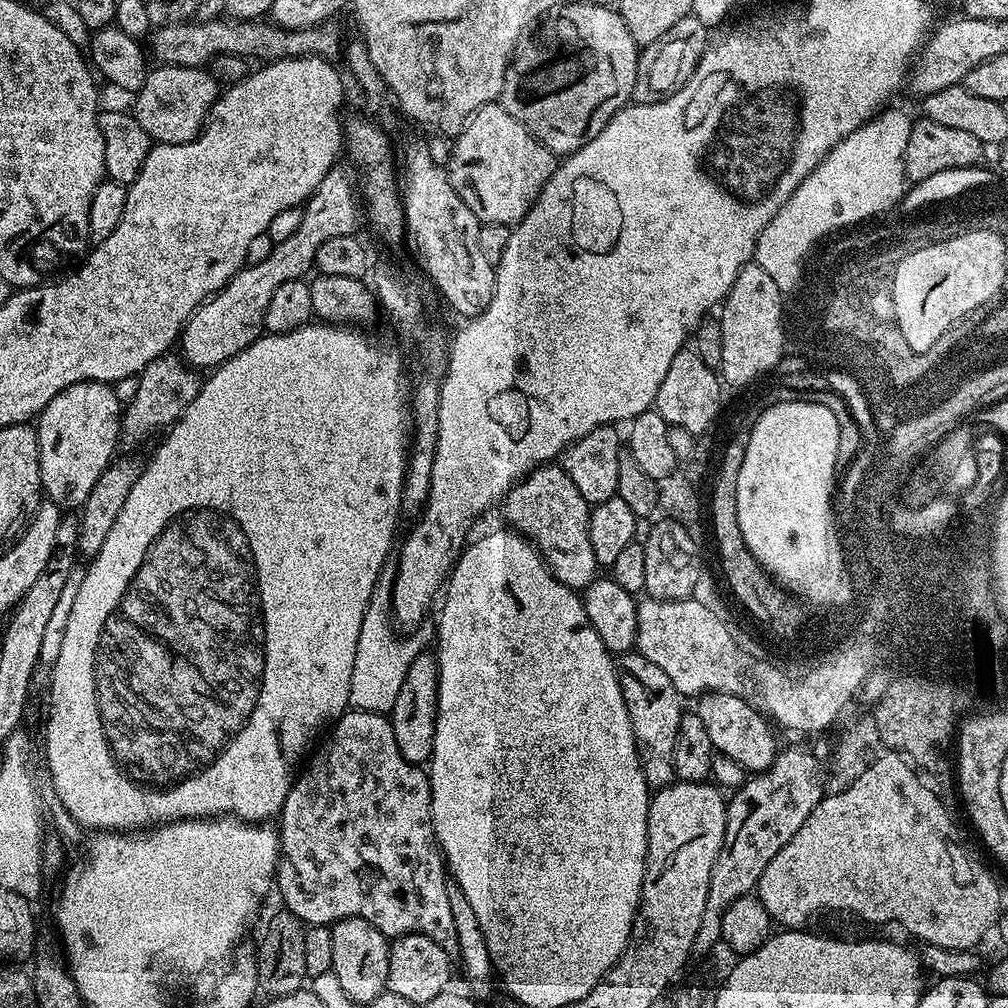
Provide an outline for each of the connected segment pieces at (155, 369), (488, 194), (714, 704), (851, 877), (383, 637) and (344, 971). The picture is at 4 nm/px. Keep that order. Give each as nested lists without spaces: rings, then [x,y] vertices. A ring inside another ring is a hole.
[[[165,354],[148,363],[139,375],[137,393],[132,400],[127,401],[123,409],[120,440],[123,443],[140,444],[151,432],[175,424],[190,402],[197,397],[202,384],[201,375],[185,364],[179,355]]]
[[[500,102],[482,106],[453,144],[452,161],[446,164],[448,177],[458,198],[470,206],[481,224],[519,224],[558,167],[557,153],[538,142]]]
[[[706,692],[695,701],[694,711],[706,725],[706,734],[710,734],[713,749],[732,759],[745,773],[765,772],[775,762],[778,743],[776,744],[775,738],[772,737],[773,725],[742,697],[721,692]]]
[[[887,756],[887,759],[880,760],[880,763],[876,764],[870,772],[853,775],[851,777],[852,785],[850,785],[849,788],[844,788],[841,792],[834,793],[833,796],[832,793],[825,795],[824,799],[818,802],[818,806],[814,806],[814,810],[810,810],[810,818],[806,818],[806,822],[802,822],[802,826],[798,829],[798,834],[794,834],[794,838],[790,838],[790,842],[786,842],[786,846],[782,846],[782,850],[778,850],[778,854],[774,854],[774,858],[770,858],[770,862],[767,864],[766,870],[762,870],[762,878],[758,878],[758,882],[754,889],[754,895],[760,899],[762,906],[766,906],[769,916],[772,917],[773,921],[775,921],[777,925],[783,926],[788,930],[800,930],[807,925],[804,923],[806,923],[811,916],[820,916],[823,912],[845,912],[846,915],[857,916],[858,919],[865,920],[868,924],[901,924],[901,926],[904,927],[910,935],[917,936],[917,938],[920,939],[920,942],[923,942],[924,944],[933,944],[936,947],[942,948],[953,948],[956,951],[975,949],[977,947],[975,944],[978,943],[979,940],[991,930],[991,928],[993,931],[994,925],[997,923],[998,917],[1002,912],[1002,909],[1000,909],[1000,888],[996,885],[996,880],[991,876],[991,871],[989,871],[987,867],[972,868],[972,864],[968,864],[968,860],[964,860],[964,852],[960,852],[960,848],[956,848],[956,836],[952,836],[952,828],[948,828],[948,823],[952,820],[944,820],[944,814],[949,809],[946,808],[940,812],[941,806],[945,803],[941,801],[939,804],[936,804],[937,799],[935,798],[935,800],[932,800],[932,796],[928,796],[932,788],[928,787],[925,783],[923,784],[923,782],[920,781],[914,773],[916,772],[912,766],[903,763],[902,760],[896,759],[895,756]]]
[[[391,571],[381,572],[376,589],[368,600],[366,614],[362,618],[362,630],[358,634],[358,650],[354,654],[354,674],[350,678],[350,698],[348,699],[349,705],[358,712],[388,714],[392,711],[395,698],[402,690],[402,682],[406,681],[411,663],[422,652],[422,646],[416,634],[408,634],[401,638],[393,625],[393,579]]]
[[[353,916],[345,920],[337,920],[335,924],[331,925],[331,929],[334,942],[331,972],[338,978],[347,997],[358,1006],[366,1006],[370,1002],[374,1002],[374,998],[382,995],[388,986],[389,937],[382,935],[370,922]]]

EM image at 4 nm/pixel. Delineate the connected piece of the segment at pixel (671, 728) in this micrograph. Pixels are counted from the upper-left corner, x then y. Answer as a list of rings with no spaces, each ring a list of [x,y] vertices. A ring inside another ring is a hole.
[[[638,651],[621,652],[618,656],[618,671],[622,698],[630,714],[630,726],[634,730],[636,749],[640,755],[640,765],[649,789],[659,790],[676,780],[674,770],[674,742],[678,738],[680,719],[686,708],[682,706],[682,697],[674,690],[674,682],[666,678],[665,672],[658,670],[650,658]]]

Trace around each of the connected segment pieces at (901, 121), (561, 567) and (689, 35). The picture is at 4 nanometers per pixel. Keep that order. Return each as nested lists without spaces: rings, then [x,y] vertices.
[[[885,107],[880,115],[842,138],[842,142],[838,142],[838,146],[834,146],[825,160],[800,183],[798,190],[794,190],[782,210],[770,218],[766,230],[762,230],[754,262],[783,288],[794,287],[800,260],[820,233],[859,216],[868,216],[868,212],[894,206],[903,199],[906,191],[904,155],[914,120],[892,107]]]
[[[559,463],[541,464],[529,476],[518,480],[504,497],[503,508],[507,527],[519,532],[539,552],[558,582],[573,590],[583,590],[597,579],[598,565],[590,546],[590,506]]]
[[[694,14],[682,18],[682,22],[674,22],[658,42],[643,45],[638,70],[636,71],[636,85],[632,91],[635,103],[653,104],[670,98],[688,79],[695,74],[704,51],[710,43],[709,25],[703,24]]]

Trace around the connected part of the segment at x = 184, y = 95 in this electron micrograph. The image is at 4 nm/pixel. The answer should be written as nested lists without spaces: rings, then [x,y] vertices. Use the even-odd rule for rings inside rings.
[[[156,66],[149,71],[139,92],[135,93],[134,115],[152,141],[185,144],[200,135],[221,91],[221,85],[216,83],[211,71],[204,68]]]

